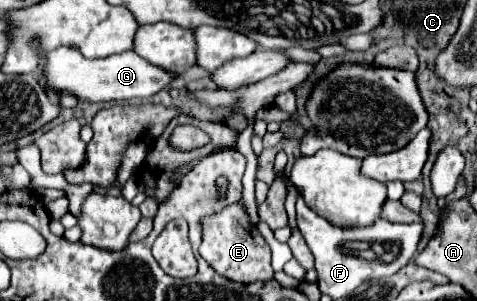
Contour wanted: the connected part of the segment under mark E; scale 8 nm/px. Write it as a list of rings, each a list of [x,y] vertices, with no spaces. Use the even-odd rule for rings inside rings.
[[[231,204],[223,208],[219,214],[207,216],[201,220],[203,228],[203,242],[199,248],[199,254],[225,278],[231,278],[233,282],[257,282],[257,280],[271,280],[273,268],[271,268],[271,248],[261,236],[255,222],[251,222],[245,206]]]

